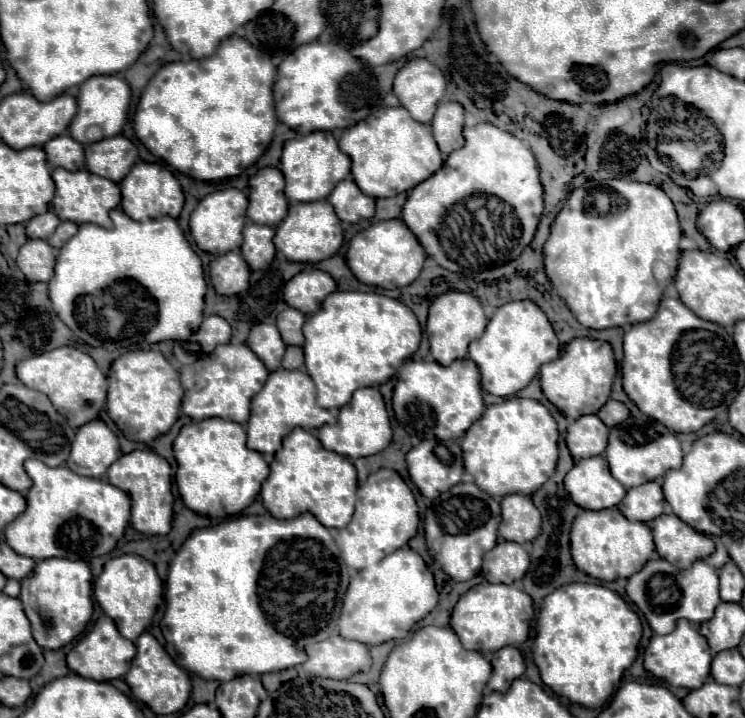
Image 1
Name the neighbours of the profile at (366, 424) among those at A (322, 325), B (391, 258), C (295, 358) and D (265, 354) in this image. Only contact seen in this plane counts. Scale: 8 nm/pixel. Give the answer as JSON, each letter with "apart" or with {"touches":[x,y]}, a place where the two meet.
{"A":{"touches":[354,391]},"B":"apart","C":"apart","D":"apart"}

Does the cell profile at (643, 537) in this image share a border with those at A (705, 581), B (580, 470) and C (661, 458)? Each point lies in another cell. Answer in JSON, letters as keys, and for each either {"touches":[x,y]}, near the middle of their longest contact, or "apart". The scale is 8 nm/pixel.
{"A":{"touches":[642,567]},"B":{"touches":[598,510]},"C":"apart"}

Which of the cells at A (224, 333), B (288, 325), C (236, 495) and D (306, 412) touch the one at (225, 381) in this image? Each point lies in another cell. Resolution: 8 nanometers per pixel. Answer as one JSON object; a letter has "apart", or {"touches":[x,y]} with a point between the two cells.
{"A":{"touches":[216,347]},"B":"apart","C":{"touches":[220,418]},"D":{"touches":[253,396]}}

